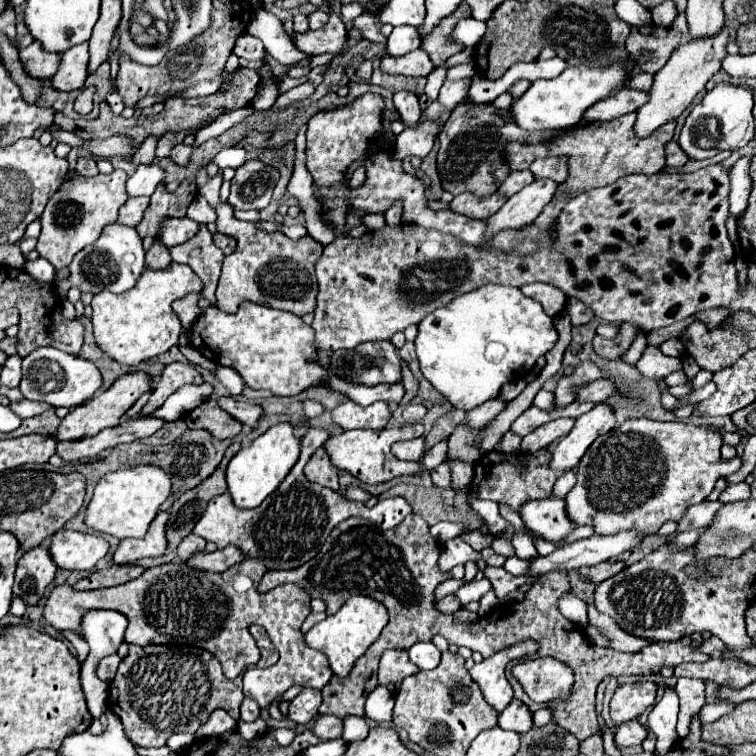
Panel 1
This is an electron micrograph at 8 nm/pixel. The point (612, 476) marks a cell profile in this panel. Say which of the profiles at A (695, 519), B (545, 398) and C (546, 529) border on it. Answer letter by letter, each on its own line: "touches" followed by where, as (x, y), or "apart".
A: touches (687, 507)
B: apart
C: touches (566, 514)

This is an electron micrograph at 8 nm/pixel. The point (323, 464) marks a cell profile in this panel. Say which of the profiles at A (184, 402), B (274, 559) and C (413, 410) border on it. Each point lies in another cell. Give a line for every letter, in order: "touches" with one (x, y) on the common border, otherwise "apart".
A: apart
B: touches (316, 482)
C: apart

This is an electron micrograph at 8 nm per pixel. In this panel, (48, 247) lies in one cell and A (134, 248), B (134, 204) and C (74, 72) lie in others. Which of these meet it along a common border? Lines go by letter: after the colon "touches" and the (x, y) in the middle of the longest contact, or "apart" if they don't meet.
A: touches (91, 243)
B: touches (120, 208)
C: apart

